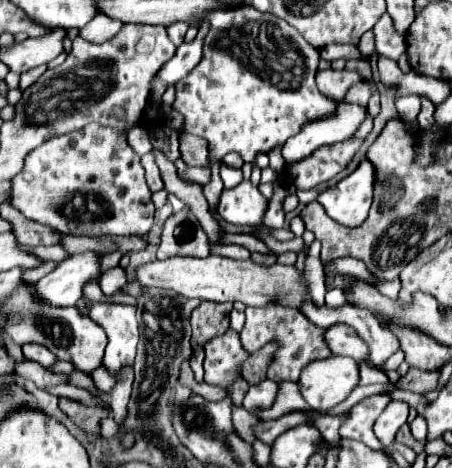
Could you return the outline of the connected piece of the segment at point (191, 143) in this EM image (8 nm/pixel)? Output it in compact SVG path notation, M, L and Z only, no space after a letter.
M191 134L179 136L181 158L189 166L209 166L209 144L205 138L193 138Z

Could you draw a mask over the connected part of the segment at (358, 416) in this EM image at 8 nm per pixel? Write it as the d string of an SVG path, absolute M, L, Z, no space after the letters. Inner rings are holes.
M375 394L369 396L361 402L357 402L347 414L349 418L345 420L345 426L341 426L341 436L349 436L353 440L363 442L365 446L381 452L389 452L385 446L381 446L373 434L373 422L377 416L385 410L385 406L391 402L389 394Z

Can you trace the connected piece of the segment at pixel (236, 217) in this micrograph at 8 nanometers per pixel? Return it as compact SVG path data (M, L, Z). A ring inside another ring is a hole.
M249 180L221 192L219 216L233 226L261 226L265 210L267 198Z

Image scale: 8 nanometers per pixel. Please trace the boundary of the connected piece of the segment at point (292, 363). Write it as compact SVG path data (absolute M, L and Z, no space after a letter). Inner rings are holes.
M269 304L263 308L247 308L245 314L247 314L247 320L245 320L245 326L241 330L243 350L255 352L269 342L277 344L277 350L273 352L273 360L267 368L267 378L273 382L281 382L281 380L297 382L299 368L309 364L313 358L323 358L323 356L331 354L331 350L325 346L325 338L323 338L325 330L313 326L297 308Z

